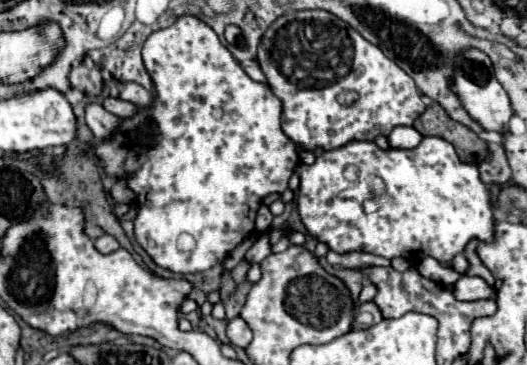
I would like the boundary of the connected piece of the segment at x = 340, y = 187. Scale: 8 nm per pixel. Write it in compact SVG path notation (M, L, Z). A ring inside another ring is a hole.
M423 138L413 150L381 150L375 142L349 142L337 150L323 152L313 164L299 162L295 166L295 174L299 176L297 210L301 222L317 242L337 254L369 252L387 260L401 256L411 264L421 262L425 256L433 256L447 264L457 252L463 252L471 238L479 238L483 242L491 242L493 238L495 216L491 194L479 180L477 166L463 164L453 144L443 138ZM349 164L357 166L357 182L349 182L343 176L343 168Z

